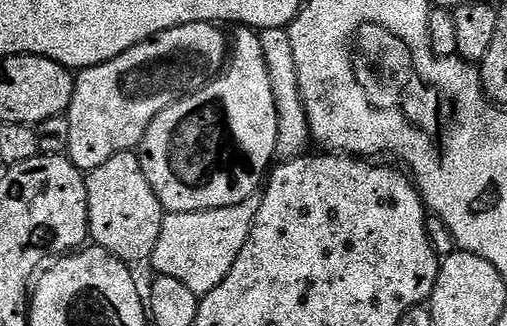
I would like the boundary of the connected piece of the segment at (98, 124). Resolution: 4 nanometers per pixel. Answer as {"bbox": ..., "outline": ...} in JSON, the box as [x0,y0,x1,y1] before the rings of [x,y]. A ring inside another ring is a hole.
{"bbox":[67,23,231,174],"outline":[[[216,23],[184,24],[131,46],[111,62],[80,69],[67,113],[71,126],[67,159],[88,174],[107,158],[134,151],[156,116],[221,75],[231,44],[220,30]]]}

